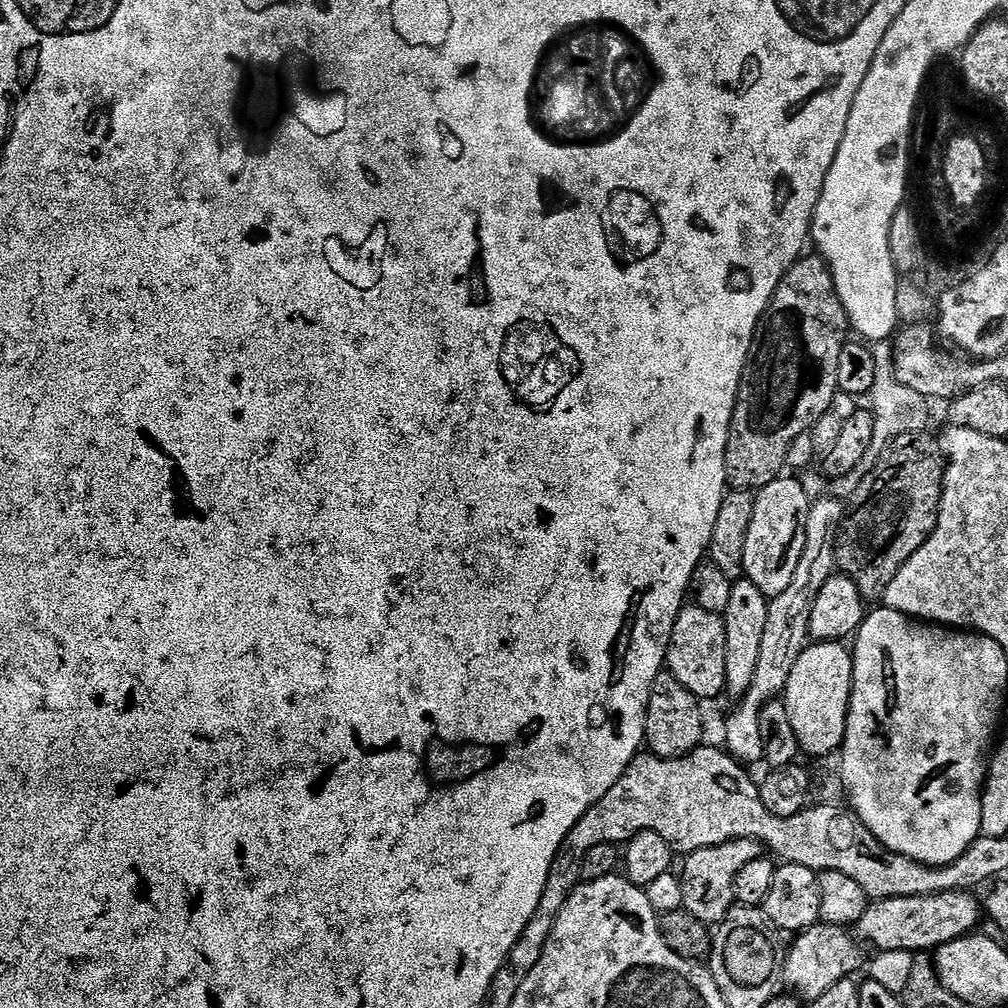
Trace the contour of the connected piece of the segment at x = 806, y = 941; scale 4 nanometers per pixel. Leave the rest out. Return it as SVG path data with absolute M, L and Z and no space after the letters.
M821 922L793 939L796 941L793 942L788 957L782 960L782 972L784 968L785 982L793 988L791 991L801 1001L811 1002L821 998L822 994L840 980L856 976L855 972L860 968L861 945L853 939L850 932L848 937L848 932L847 927Z

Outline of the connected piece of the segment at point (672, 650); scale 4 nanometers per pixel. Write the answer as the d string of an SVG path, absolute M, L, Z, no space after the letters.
M688 606L674 622L668 647L667 671L701 701L721 695L726 682L726 626L723 615Z

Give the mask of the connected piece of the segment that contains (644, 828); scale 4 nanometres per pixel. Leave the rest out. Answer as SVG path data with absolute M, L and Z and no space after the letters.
M701 746L675 760L664 760L651 754L633 756L622 778L618 778L607 794L568 829L567 839L589 840L587 847L597 848L608 844L611 836L624 828L625 841L633 840L640 832L653 832L680 854L718 846L718 834L712 830L710 814L718 808L714 796L716 776L724 770L729 755L723 747L720 748Z

